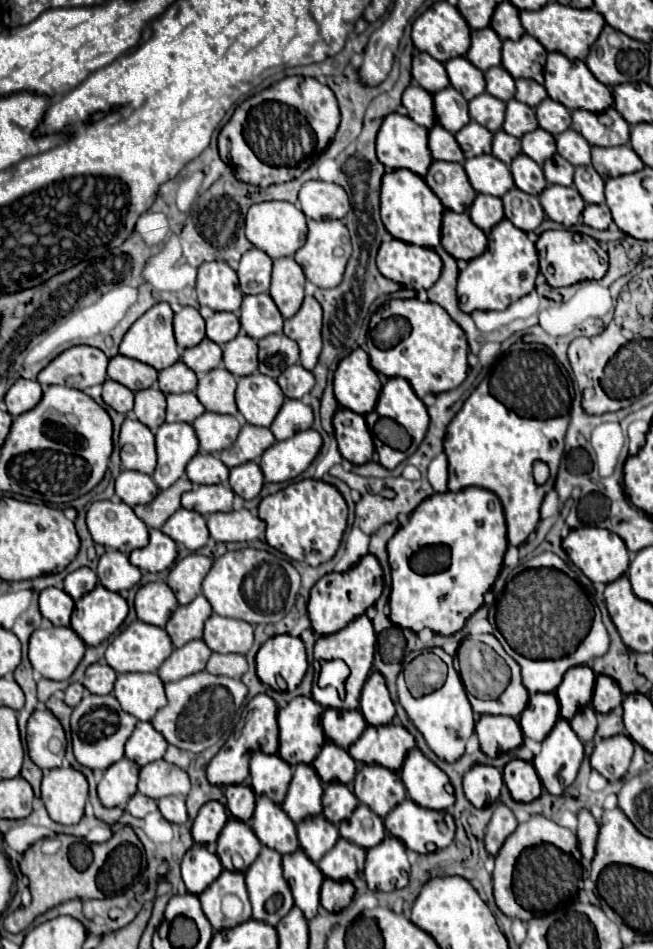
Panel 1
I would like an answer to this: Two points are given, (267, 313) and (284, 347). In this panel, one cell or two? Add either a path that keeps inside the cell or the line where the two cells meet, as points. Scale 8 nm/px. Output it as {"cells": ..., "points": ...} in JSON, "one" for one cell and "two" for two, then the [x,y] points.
{"cells":"two","points":[[257,341],[261,340],[262,338],[265,338],[266,336],[269,336],[270,334],[283,333]]}

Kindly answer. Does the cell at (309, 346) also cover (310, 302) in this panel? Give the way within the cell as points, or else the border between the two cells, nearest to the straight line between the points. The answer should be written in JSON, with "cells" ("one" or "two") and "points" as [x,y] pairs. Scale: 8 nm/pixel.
{"cells":"one","points":[[312,324]]}

